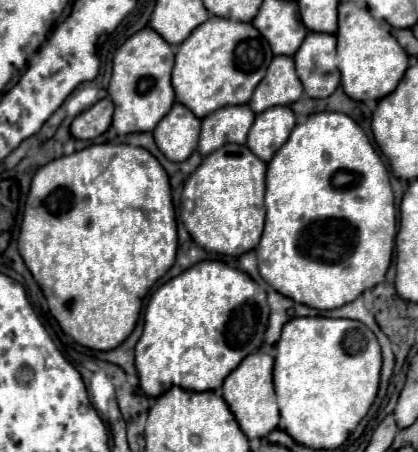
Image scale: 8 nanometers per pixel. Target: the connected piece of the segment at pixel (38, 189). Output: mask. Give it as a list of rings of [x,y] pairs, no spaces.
[[[94,144],[90,148],[74,152],[72,156],[62,156],[62,158],[48,162],[32,178],[32,186],[30,186],[30,194],[28,194],[26,210],[24,210],[24,226],[20,226],[20,238],[18,238],[20,256],[24,258],[34,280],[40,284],[43,295],[48,300],[50,314],[56,318],[56,322],[60,324],[64,334],[72,336],[78,344],[82,344],[90,350],[102,350],[102,352],[114,350],[116,346],[120,346],[130,336],[130,332],[134,330],[136,320],[140,316],[142,300],[146,298],[152,284],[156,280],[160,280],[172,268],[177,247],[177,223],[172,196],[170,196],[168,174],[160,166],[160,162],[144,148],[136,148],[136,146],[128,146],[128,144]]]

